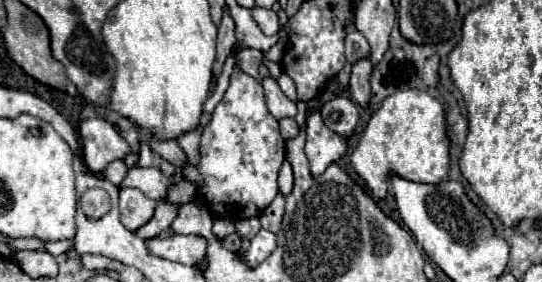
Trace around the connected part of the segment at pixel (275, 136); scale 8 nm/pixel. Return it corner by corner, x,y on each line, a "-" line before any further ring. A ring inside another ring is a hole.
237,65
229,81
229,89
215,107
211,121
203,127
201,161
197,165
203,183
197,193
213,209
213,217
251,219
279,193
277,173
285,159
285,141
279,135
277,119
267,111
263,87
257,79
243,73

